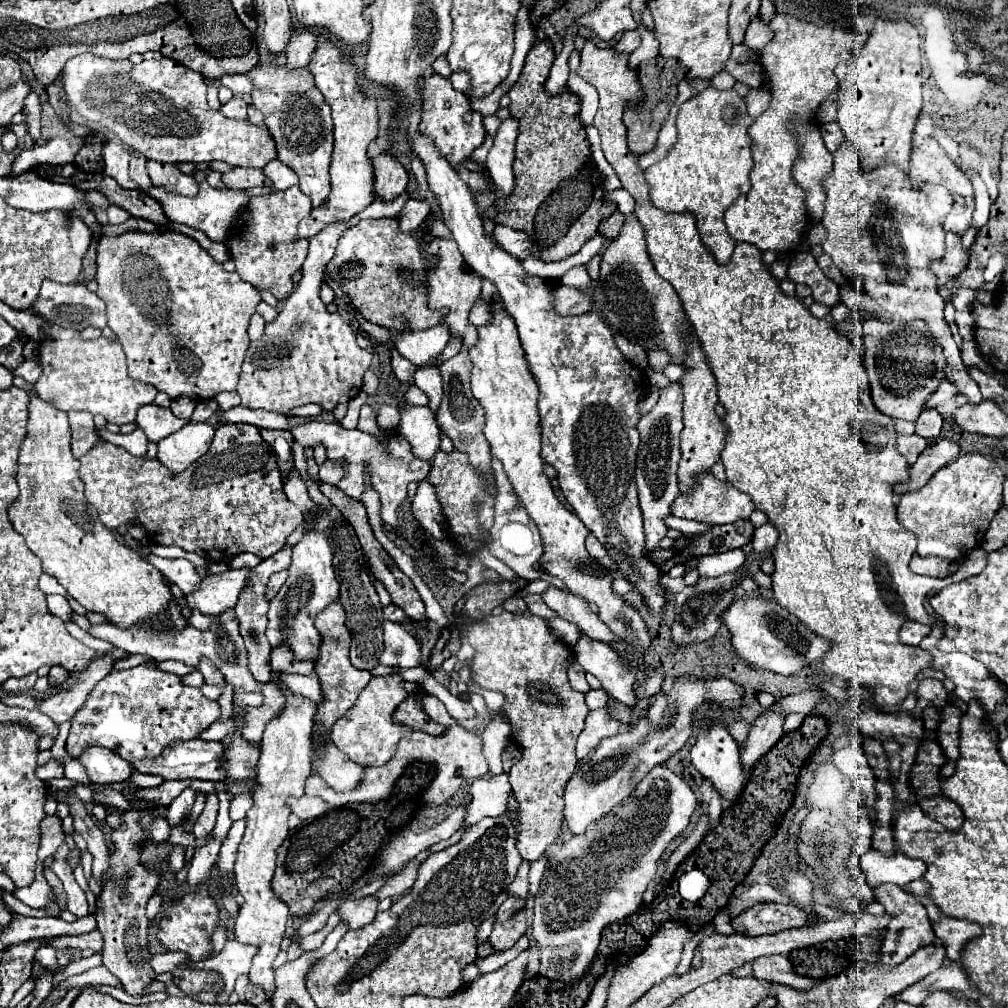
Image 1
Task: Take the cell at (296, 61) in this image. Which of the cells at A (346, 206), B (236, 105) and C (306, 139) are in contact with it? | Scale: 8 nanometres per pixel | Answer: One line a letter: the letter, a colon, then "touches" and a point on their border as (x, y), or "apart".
A: touches (314, 53)
B: apart
C: touches (295, 70)

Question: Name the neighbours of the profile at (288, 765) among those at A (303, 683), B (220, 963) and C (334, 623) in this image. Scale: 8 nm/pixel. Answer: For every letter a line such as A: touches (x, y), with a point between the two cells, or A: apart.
A: touches (298, 695)
B: touches (248, 944)
C: touches (313, 722)

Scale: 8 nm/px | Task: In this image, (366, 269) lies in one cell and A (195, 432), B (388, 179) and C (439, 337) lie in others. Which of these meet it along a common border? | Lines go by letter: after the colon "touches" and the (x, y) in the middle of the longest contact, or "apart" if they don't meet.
A: apart
B: apart
C: touches (424, 329)

